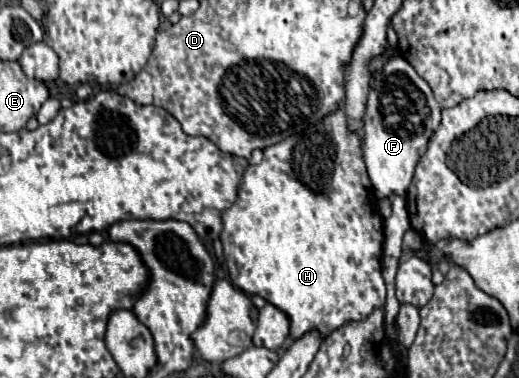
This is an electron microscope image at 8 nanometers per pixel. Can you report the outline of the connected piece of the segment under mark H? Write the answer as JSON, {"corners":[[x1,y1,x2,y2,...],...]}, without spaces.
{"corners":[[340,103,332,113,328,113,324,119,318,121,318,125,310,127,304,135,292,135,276,145,270,145,264,149,264,159,260,165,248,165,242,177,242,183,238,187,238,197,226,213,222,213,224,229,220,233,220,241,224,247,224,259,228,267,228,275,232,283,242,289,248,295,260,295,268,303,276,305,290,317,290,339,298,339,302,333,308,333,310,329,318,329,322,337,328,337,338,325,344,325,346,321,362,321,362,317,368,317,372,309,384,307,386,303,386,285,382,279,382,225,384,221,370,205,372,199,372,185,370,177,366,173,366,165,362,159,362,139,360,131,348,129,348,119,344,113,344,103]]}

